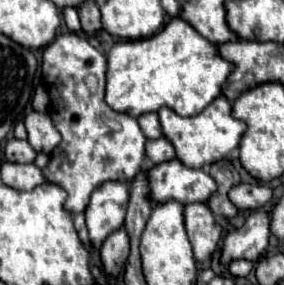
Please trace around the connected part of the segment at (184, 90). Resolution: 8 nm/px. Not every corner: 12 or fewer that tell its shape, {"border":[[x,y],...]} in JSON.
{"border":[[185,20],[115,42],[105,102],[195,116],[233,66]]}

